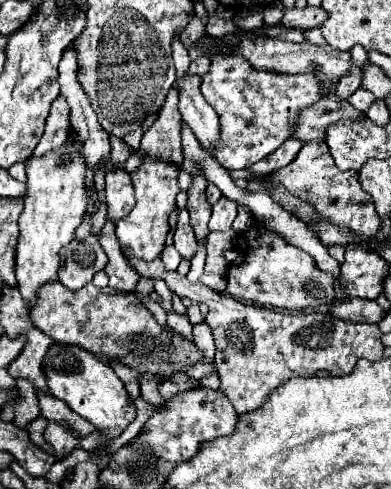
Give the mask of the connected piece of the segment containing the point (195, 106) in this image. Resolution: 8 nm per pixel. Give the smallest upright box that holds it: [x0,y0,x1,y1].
[178,73,220,157]

